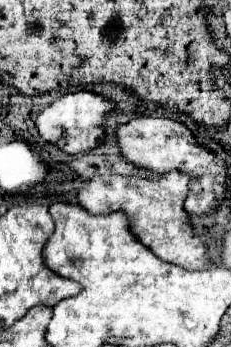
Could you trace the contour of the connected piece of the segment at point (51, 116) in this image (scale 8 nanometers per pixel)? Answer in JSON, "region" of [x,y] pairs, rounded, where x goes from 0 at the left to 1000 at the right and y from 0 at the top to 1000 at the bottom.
{"region":[[[333,262],[333,268],[290,268],[247,280],[229,297],[212,297],[152,343],[152,366],[177,389],[186,406],[247,418],[264,435],[299,447],[368,441],[437,412],[446,395],[446,343],[455,326],[481,320],[481,291],[446,285],[437,274],[385,268],[385,262]]]}

